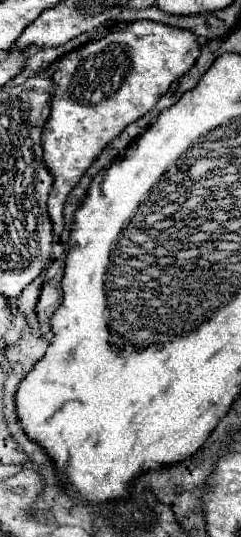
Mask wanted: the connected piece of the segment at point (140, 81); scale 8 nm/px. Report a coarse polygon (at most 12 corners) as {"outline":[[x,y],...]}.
{"outline":[[134,21],[56,63],[42,133],[64,201],[190,71],[194,33]]}

